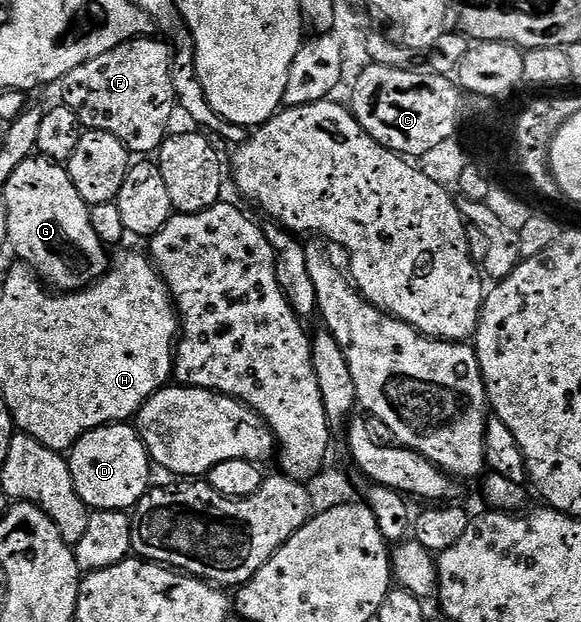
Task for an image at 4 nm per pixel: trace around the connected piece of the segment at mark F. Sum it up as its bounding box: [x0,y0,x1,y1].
[65,38,176,156]

